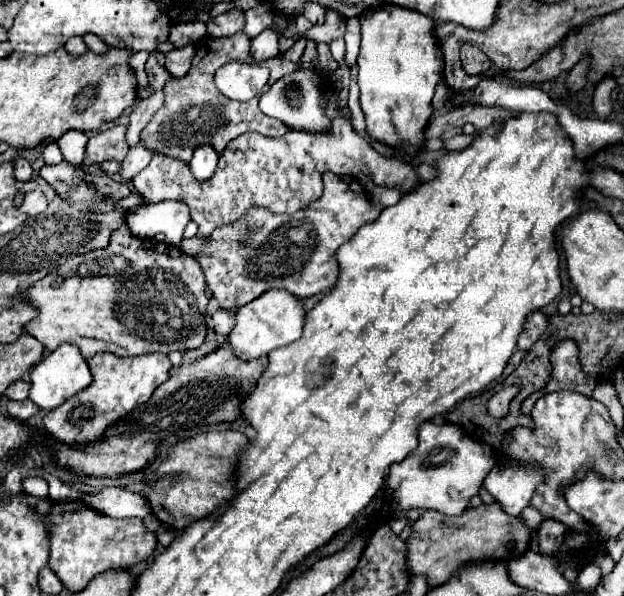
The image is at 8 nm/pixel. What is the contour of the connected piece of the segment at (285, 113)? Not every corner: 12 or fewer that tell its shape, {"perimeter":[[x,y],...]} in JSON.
{"perimeter":[[316,44],[302,68],[260,96],[260,110],[292,130],[328,132]]}

